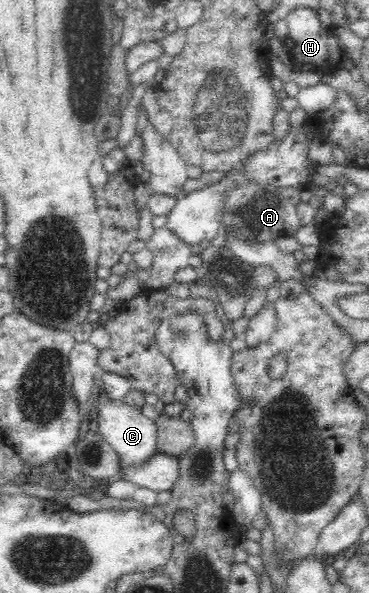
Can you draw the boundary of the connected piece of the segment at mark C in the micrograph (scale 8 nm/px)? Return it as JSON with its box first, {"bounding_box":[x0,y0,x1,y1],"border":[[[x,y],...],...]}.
{"bounding_box":[95,399,158,468],"border":[[[109,399],[99,405],[95,416],[97,417],[97,431],[105,436],[105,440],[119,454],[121,468],[141,463],[158,451],[156,448],[156,423],[143,415],[139,406],[126,403],[124,399]]]}

